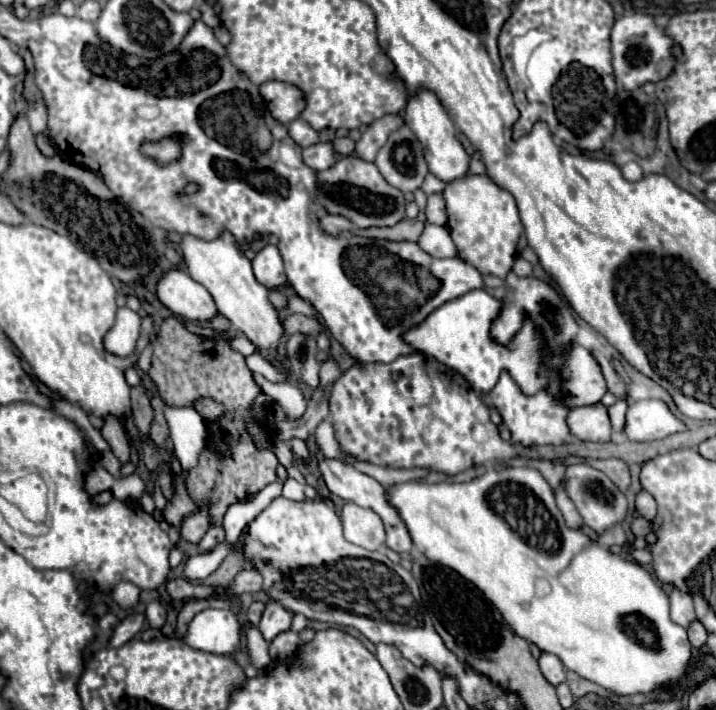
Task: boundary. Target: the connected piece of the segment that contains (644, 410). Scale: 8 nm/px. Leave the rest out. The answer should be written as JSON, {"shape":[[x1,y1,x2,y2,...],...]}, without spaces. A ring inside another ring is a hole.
{"shape":[[643,400,629,404,625,436,633,442,655,442,683,430,687,430,687,426,671,414,663,400]]}

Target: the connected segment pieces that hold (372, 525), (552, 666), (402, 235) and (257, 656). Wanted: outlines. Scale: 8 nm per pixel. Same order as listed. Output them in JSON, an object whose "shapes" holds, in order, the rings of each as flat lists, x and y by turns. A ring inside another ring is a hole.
{"shapes":[[[347,502,343,506,341,520,345,540,367,550,379,550,385,544,385,528,373,510]],[[541,652,541,656,539,656,539,668,541,668,543,676,545,676,553,686,565,682,565,668,563,668,561,660,559,660,555,654]],[[401,220,401,222,397,222,395,226,389,226,389,228,367,228,367,230,353,228,353,234,373,238,373,240,379,238,379,240,391,240,391,242,401,242,401,240,417,242,421,230,423,230,421,220]],[[245,628,245,636,247,636,247,650,251,656,251,664,257,670,263,670,271,662,269,644,263,640,263,636,257,628]]]}

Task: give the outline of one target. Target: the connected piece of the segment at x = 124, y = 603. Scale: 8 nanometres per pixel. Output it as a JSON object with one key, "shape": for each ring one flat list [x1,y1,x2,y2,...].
{"shape":[[119,582,115,588,113,588,113,594,111,598,125,610,133,608,137,602,139,602,139,588,131,582]]}

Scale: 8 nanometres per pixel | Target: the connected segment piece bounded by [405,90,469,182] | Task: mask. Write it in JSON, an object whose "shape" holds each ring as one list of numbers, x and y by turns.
{"shape":[[423,90,409,98,407,108,405,108,405,124,411,128,411,132,417,136,417,140,421,140,421,146,425,148,425,162,429,166,429,172,435,178,439,178,443,182,451,182,451,180,467,174,469,156,457,138,457,128,455,128,453,120,449,118,443,104,437,100,437,96,433,92]]}

